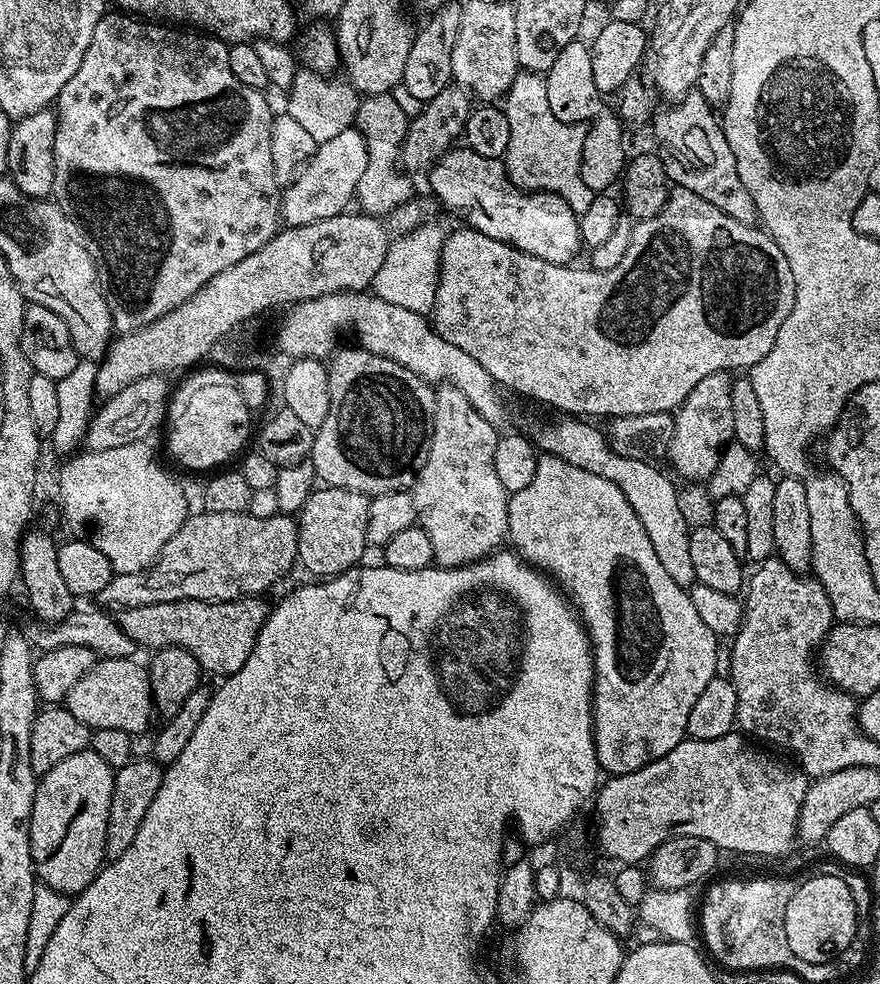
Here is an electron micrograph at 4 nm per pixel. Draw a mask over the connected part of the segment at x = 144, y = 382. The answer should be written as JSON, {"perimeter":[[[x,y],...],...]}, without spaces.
{"perimeter":[[[147,376],[146,378],[142,378],[138,382],[130,382],[130,386],[126,386],[126,390],[118,390],[118,394],[114,394],[113,396],[107,397],[103,401],[104,404],[95,409],[94,415],[92,416],[89,426],[88,432],[85,433],[82,444],[87,451],[90,452],[97,452],[98,450],[114,450],[114,446],[126,446],[127,444],[139,444],[141,442],[147,441],[149,439],[148,435],[151,434],[152,431],[155,430],[156,427],[161,427],[162,421],[165,419],[166,416],[166,409],[170,403],[170,387],[168,388],[167,379],[164,376]]]}

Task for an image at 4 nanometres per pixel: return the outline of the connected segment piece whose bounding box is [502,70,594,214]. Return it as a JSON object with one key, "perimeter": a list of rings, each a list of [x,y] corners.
{"perimeter":[[[517,72],[510,90],[502,98],[502,107],[506,114],[506,122],[510,122],[510,146],[502,157],[508,176],[518,188],[529,192],[553,192],[558,194],[570,206],[570,210],[582,213],[590,206],[594,193],[586,186],[582,166],[582,142],[588,133],[587,127],[580,122],[567,124],[557,112],[550,110],[550,102],[546,98],[546,82],[538,72]]]}

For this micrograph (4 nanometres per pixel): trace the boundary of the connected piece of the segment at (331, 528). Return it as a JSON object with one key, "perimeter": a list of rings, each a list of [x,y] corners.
{"perimeter":[[[317,486],[312,489],[306,506],[298,514],[298,542],[296,554],[299,567],[304,567],[312,578],[341,576],[361,563],[364,548],[369,547],[366,538],[366,514],[369,497],[358,490],[342,490]]]}

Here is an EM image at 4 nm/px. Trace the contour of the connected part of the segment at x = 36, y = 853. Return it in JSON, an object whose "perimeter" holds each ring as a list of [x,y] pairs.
{"perimeter":[[[90,750],[70,754],[70,758],[62,758],[62,762],[54,766],[54,770],[39,777],[30,814],[30,850],[36,879],[43,887],[52,888],[55,892],[62,892],[72,898],[86,890],[90,882],[94,882],[94,878],[106,863],[106,822],[110,814],[113,790],[114,769],[106,766],[106,762],[102,762],[102,758],[98,758],[98,754]]]}

